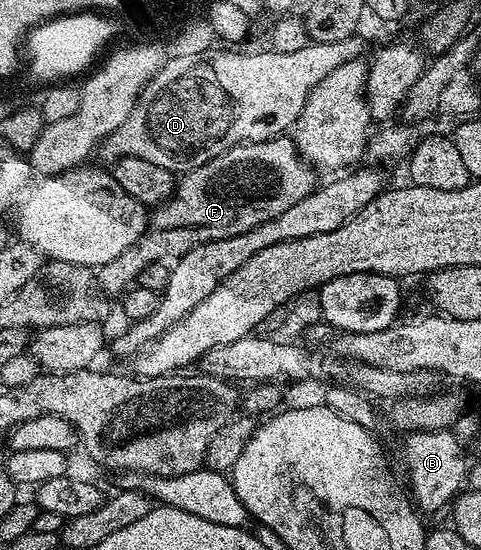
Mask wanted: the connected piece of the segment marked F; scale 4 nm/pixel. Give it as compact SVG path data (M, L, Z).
M288 134L226 150L218 158L179 177L175 192L151 213L148 227L138 242L129 244L118 258L95 269L97 289L108 298L123 297L150 262L185 256L194 246L234 238L234 234L246 234L246 230L278 218L294 202L302 202L306 194L313 192L318 184L315 175L300 157L295 139Z

